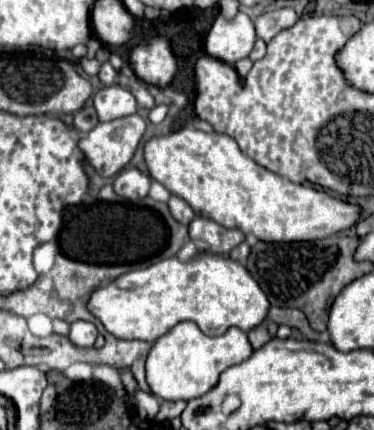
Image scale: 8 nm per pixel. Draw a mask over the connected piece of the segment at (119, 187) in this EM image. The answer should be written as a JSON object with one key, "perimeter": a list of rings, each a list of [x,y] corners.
{"perimeter":[[[129,167],[129,169],[123,169],[117,173],[115,181],[113,181],[113,189],[117,195],[121,197],[127,197],[129,201],[137,201],[139,197],[147,197],[149,193],[149,175],[135,169],[135,167]]]}

